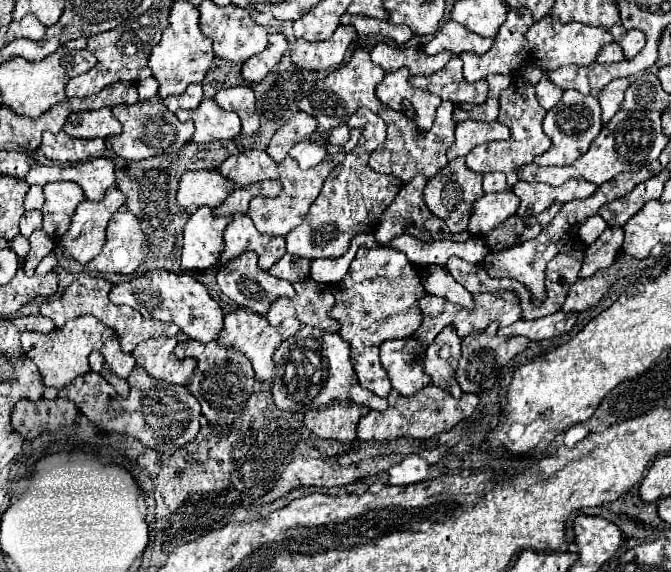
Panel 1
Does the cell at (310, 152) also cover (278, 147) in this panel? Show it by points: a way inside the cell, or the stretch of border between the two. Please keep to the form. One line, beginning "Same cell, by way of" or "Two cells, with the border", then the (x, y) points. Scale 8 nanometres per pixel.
Two cells, with the border (289, 155), (291, 148), (294, 148), (299, 142), (305, 141), (307, 138), (309, 138), (310, 135), (316, 134)

